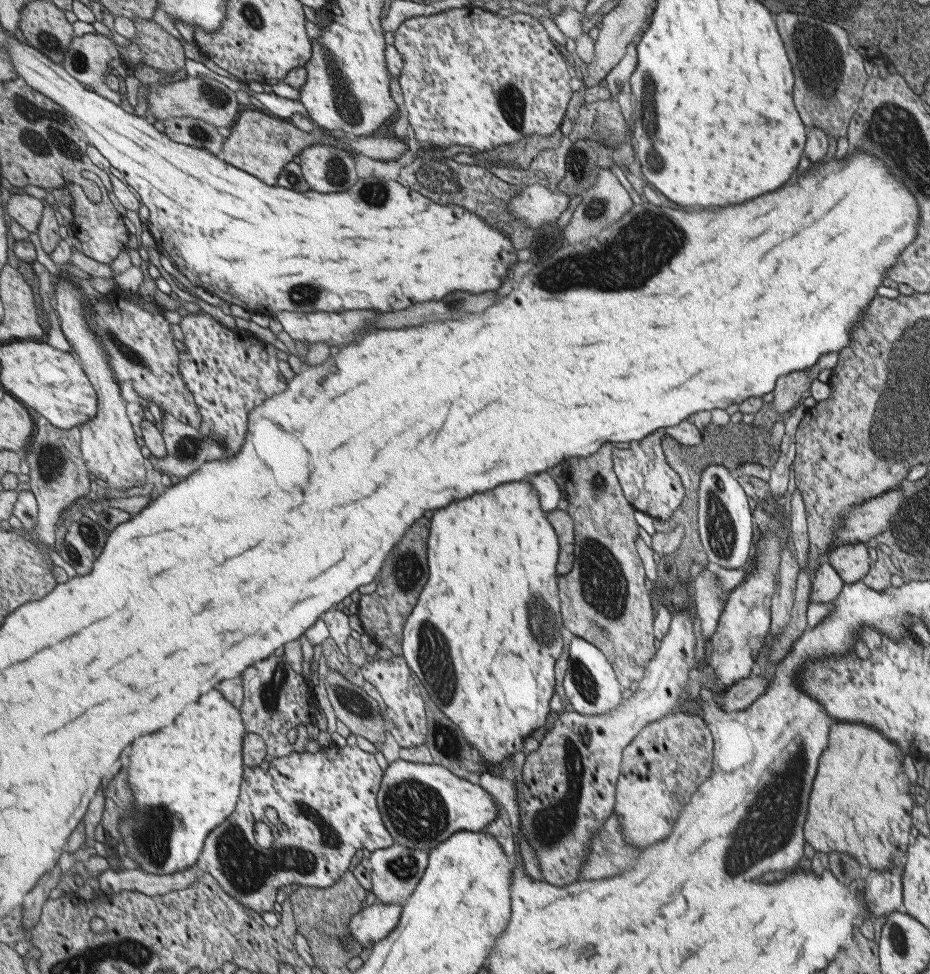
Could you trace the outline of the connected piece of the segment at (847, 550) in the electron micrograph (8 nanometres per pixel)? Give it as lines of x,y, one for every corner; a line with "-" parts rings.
844,543
835,546
826,555
826,561
832,565
845,584
861,581
870,570
869,550
866,543

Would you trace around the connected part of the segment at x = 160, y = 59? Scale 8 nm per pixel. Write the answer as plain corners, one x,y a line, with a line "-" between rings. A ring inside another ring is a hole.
136,19
135,22
137,34
134,38
144,55
144,63
155,68
165,68
166,70
177,70
181,75
186,68
186,50
184,44
161,26
157,25
154,20

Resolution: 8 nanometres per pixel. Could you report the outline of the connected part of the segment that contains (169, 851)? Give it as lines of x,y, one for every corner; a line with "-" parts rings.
214,690
214,692
206,694
206,696
202,696
202,700
200,700
198,704
192,704
192,706
190,706
190,712
184,712
172,728
166,728
166,730
156,732
156,734
152,734
152,736
142,736
142,738
138,738
138,742
136,742
136,746
134,746
132,772
130,772
130,782
132,782
132,788
134,788
134,792
136,792
136,800
138,800
138,814
136,814
136,818
126,818
124,822
121,822
121,832
124,834
125,843
128,848
130,848
129,856
136,860
142,869
154,874
168,875
188,870
203,863
202,856
205,852
209,836
216,831
221,824
224,824
224,822
230,818
231,814
236,812
238,803
241,801
247,767
245,763
245,740
248,733
242,709
232,704
220,690

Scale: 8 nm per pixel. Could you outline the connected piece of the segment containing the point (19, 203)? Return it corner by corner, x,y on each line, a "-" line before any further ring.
26,194
12,195
7,206
9,213
30,232
38,232
42,224
46,205
44,199

